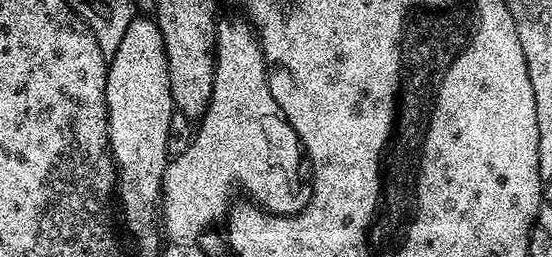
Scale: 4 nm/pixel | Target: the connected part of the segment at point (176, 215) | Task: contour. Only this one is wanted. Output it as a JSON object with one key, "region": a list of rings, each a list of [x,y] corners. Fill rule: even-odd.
{"region":[[[228,17],[225,21],[224,18],[217,20],[215,54],[216,74],[210,103],[195,126],[190,147],[186,147],[182,155],[171,158],[164,166],[160,188],[160,219],[163,236],[168,241],[191,241],[207,234],[220,213],[220,205],[227,206],[233,200],[232,189],[244,188],[245,198],[251,199],[268,213],[281,213],[287,217],[302,212],[312,197],[306,180],[300,140],[281,116],[278,103],[268,86],[268,64],[264,62],[257,30],[244,19],[235,21]]]}

